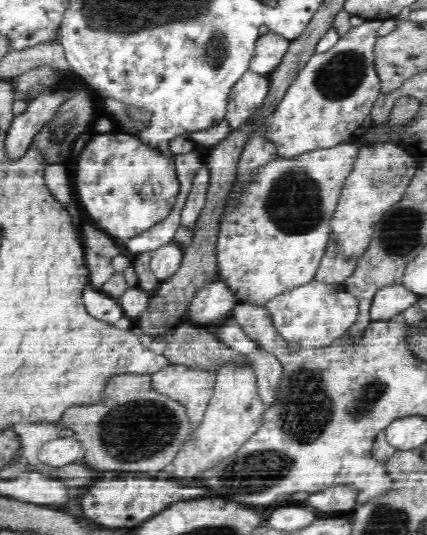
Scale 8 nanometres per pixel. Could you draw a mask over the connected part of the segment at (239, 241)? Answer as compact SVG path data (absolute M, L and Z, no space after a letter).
M360 143L340 144L310 150L296 157L276 157L256 166L244 189L234 196L219 222L216 235L216 261L219 279L226 283L238 303L265 306L273 297L314 280L329 245L329 226L339 203L343 183L354 167Z

